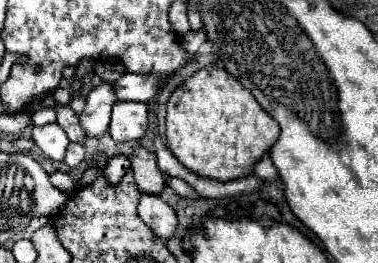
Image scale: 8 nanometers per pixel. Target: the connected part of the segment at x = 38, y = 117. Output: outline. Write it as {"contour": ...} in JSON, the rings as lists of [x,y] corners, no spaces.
{"contour":[[[42,107],[32,113],[32,121],[34,121],[34,125],[48,125],[48,123],[56,121],[56,113],[50,107]]]}

